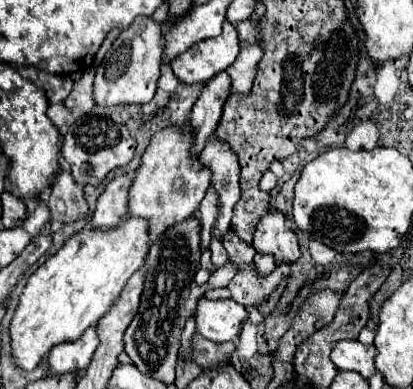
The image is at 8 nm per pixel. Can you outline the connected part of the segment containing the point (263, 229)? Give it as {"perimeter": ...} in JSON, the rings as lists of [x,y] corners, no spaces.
{"perimeter":[[[271,209],[261,217],[253,245],[259,253],[275,255],[277,263],[291,263],[301,257],[297,233],[287,225],[287,217],[277,209]]]}

